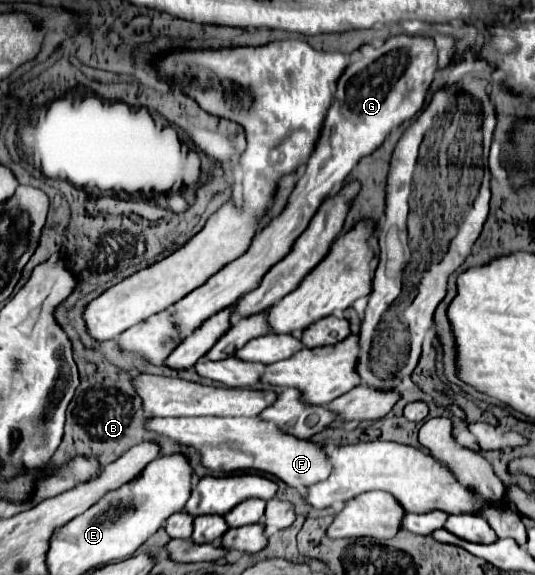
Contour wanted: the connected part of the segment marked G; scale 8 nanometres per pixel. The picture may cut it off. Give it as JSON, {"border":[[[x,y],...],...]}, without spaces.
{"border":[[[401,34],[389,38],[379,48],[363,44],[359,52],[361,58],[349,64],[337,80],[337,90],[323,120],[319,140],[305,164],[305,170],[295,190],[289,196],[287,208],[253,238],[249,250],[243,256],[229,262],[203,286],[199,286],[175,304],[173,318],[183,338],[199,328],[209,316],[231,306],[247,292],[255,290],[267,270],[283,256],[287,256],[293,242],[309,226],[309,220],[321,206],[323,198],[331,194],[333,188],[339,188],[353,170],[353,166],[363,156],[369,156],[393,128],[401,126],[405,120],[411,120],[421,110],[427,90],[437,72],[437,48],[433,38]]]}

